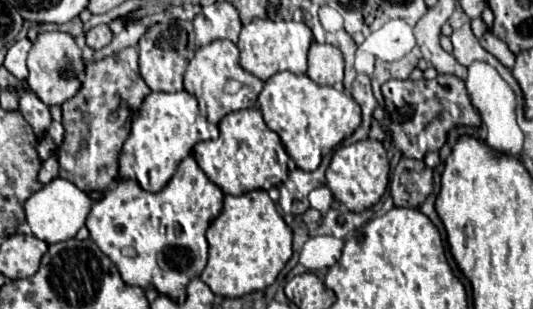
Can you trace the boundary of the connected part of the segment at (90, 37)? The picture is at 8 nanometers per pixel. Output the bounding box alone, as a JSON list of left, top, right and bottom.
[86,24,112,50]

